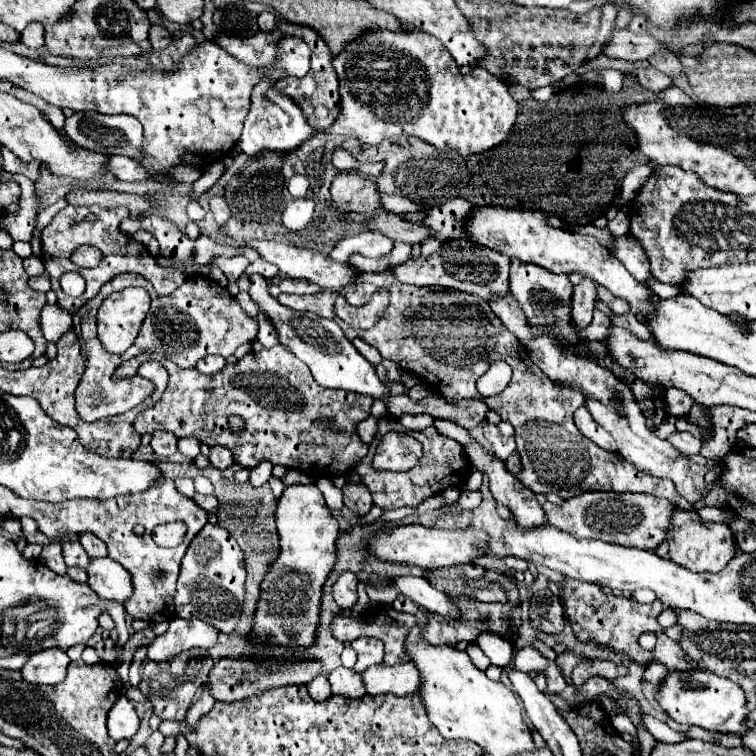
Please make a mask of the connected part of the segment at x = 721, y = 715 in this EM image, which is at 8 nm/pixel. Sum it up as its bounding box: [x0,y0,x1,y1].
[656,670,746,734]

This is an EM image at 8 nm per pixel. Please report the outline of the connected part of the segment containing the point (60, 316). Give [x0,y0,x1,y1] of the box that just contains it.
[40,304,72,343]

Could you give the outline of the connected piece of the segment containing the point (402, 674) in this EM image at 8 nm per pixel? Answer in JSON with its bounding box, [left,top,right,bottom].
[362,662,422,696]

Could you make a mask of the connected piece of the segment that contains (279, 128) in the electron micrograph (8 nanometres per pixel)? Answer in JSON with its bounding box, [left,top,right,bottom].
[238,76,316,156]

